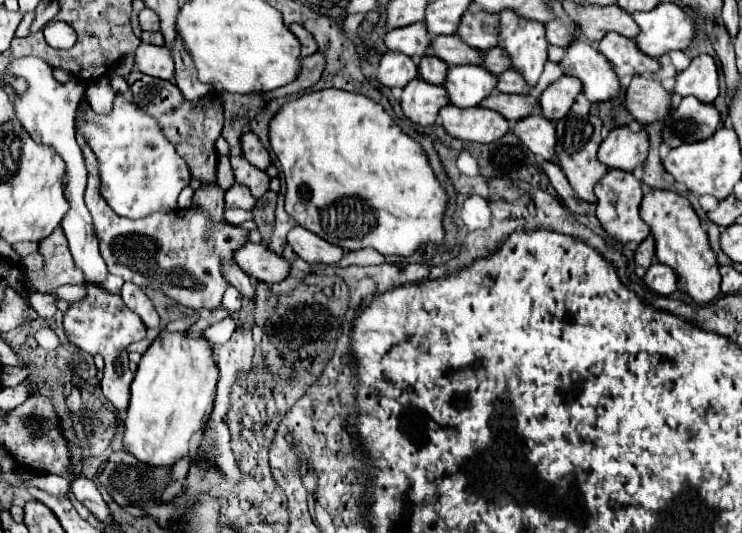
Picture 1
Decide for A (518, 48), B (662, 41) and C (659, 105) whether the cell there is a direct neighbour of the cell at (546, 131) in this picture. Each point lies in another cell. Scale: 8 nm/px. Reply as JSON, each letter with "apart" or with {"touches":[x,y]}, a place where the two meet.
{"A":"apart","B":"apart","C":"apart"}

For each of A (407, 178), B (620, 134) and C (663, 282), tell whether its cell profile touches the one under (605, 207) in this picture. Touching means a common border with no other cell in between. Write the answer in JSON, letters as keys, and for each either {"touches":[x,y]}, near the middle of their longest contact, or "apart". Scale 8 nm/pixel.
{"A":"apart","B":{"touches":[622,169]},"C":"apart"}

